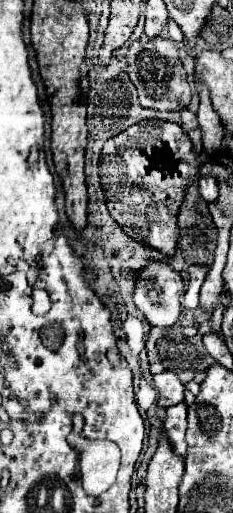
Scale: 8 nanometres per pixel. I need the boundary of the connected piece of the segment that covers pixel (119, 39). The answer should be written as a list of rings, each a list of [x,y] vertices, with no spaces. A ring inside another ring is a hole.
[[[110,18],[110,24],[106,28],[104,46],[100,50],[100,62],[108,64],[112,58],[112,52],[118,50],[134,32],[138,24],[138,18]]]

